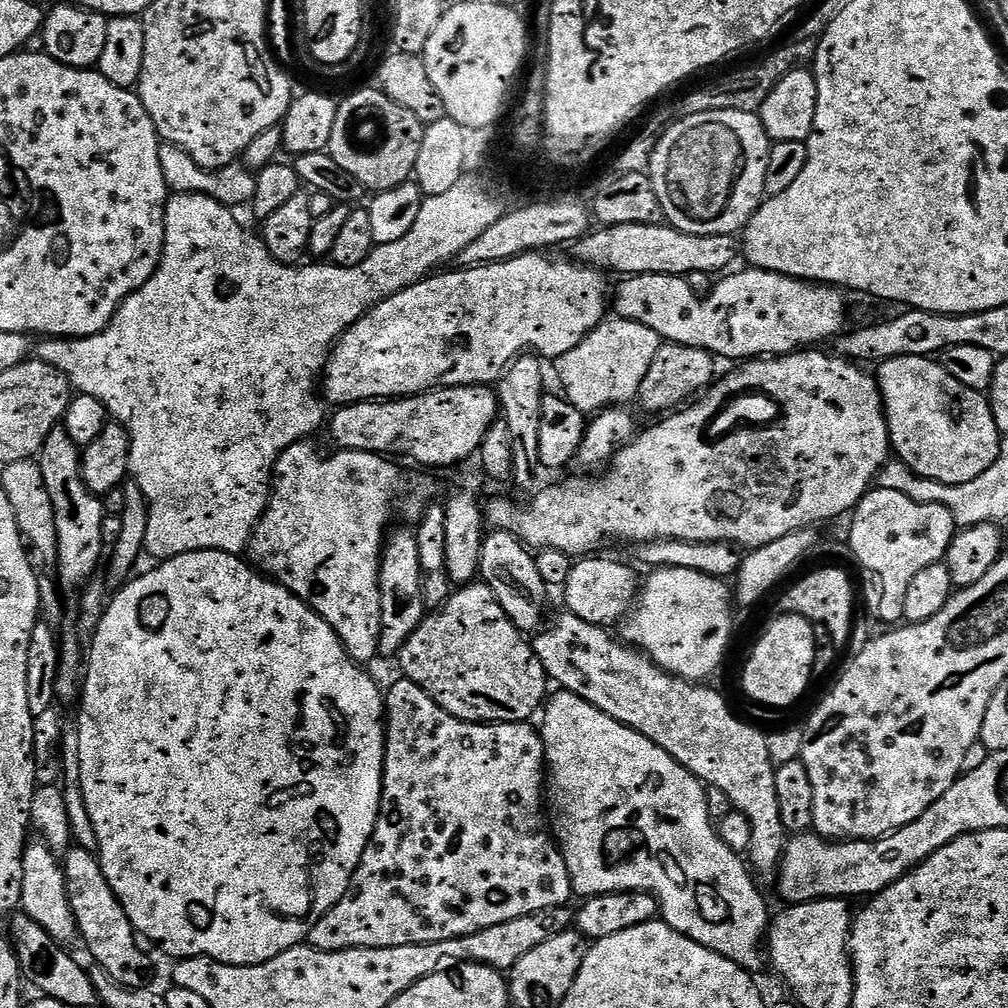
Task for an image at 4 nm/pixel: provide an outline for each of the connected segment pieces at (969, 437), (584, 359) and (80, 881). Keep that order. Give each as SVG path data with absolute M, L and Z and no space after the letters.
M899 356L879 365L878 383L884 412L888 415L888 433L892 439L892 452L913 472L939 484L965 484L974 482L978 474L986 474L1000 453L1002 439L994 422L992 405L983 392L962 386L945 370L943 363L926 356Z
M605 319L581 344L570 350L570 354L555 357L563 395L585 414L599 414L605 408L627 405L627 400L635 401L640 395L642 378L646 378L646 370L650 370L661 343L654 330L638 322Z
M72 846L68 848L66 857L68 858L63 859L62 867L79 939L88 943L88 952L96 959L95 963L116 983L127 988L145 987L149 983L148 956L140 949L141 941L136 927L130 922L122 902L118 902L110 882L106 880L99 855L95 851L87 852L84 848Z

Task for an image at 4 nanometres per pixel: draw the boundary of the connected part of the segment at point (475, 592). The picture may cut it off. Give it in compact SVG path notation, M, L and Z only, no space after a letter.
M473 582L457 587L442 608L425 615L424 621L418 626L418 630L414 630L414 634L410 634L408 641L400 648L399 660L400 668L404 671L401 672L403 679L412 680L419 688L426 690L426 694L430 694L430 698L434 698L434 702L438 702L438 706L442 706L442 710L446 710L454 718L469 720L471 724L523 724L531 721L533 719L531 716L536 711L536 715L541 711L542 705L549 695L550 681L548 675L544 672L542 662L538 662L536 651L532 648L529 637L516 629L514 622L506 614L506 610L502 610L498 598L494 598L494 594L488 589L488 585L483 582Z

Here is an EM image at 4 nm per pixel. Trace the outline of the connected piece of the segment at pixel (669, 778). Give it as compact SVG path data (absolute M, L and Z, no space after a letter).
M560 690L557 693L556 697L553 695L547 701L542 712L542 717L544 716L542 735L546 761L546 815L550 821L552 835L555 836L556 842L560 846L560 853L564 855L564 861L570 870L573 893L577 897L587 898L608 896L611 892L649 892L660 904L659 915L664 923L674 930L678 930L678 934L722 954L748 972L759 973L759 968L766 964L764 947L770 927L768 904L764 901L763 894L756 889L755 882L752 881L751 874L753 875L753 873L750 871L745 857L741 853L730 850L730 846L726 846L726 842L720 837L719 827L714 823L708 809L708 788L704 781L698 779L694 774L690 774L690 770L686 770L674 758L670 758L670 754L666 754L666 750L662 750L662 746L650 742L650 738L646 738L635 732L633 728L628 728L622 722L610 718L590 702L578 698L572 692Z

